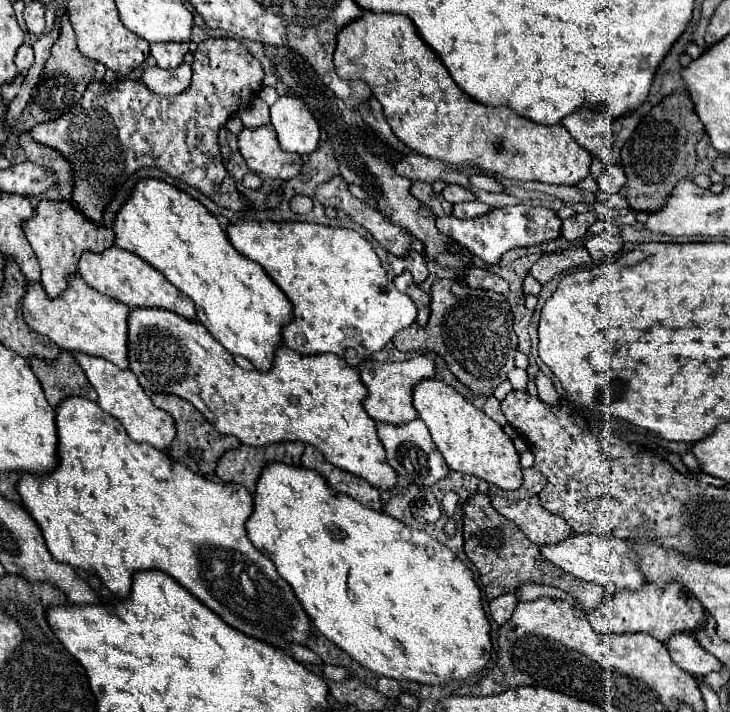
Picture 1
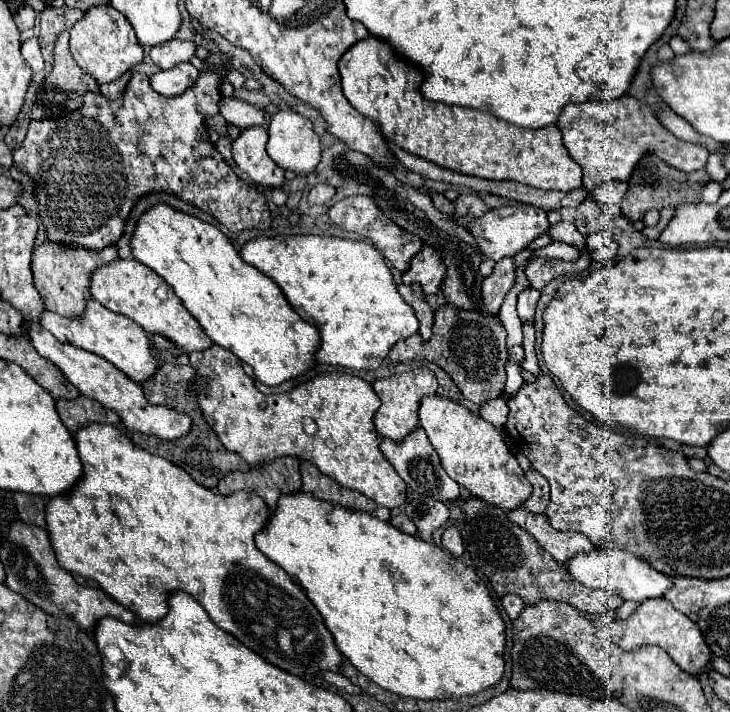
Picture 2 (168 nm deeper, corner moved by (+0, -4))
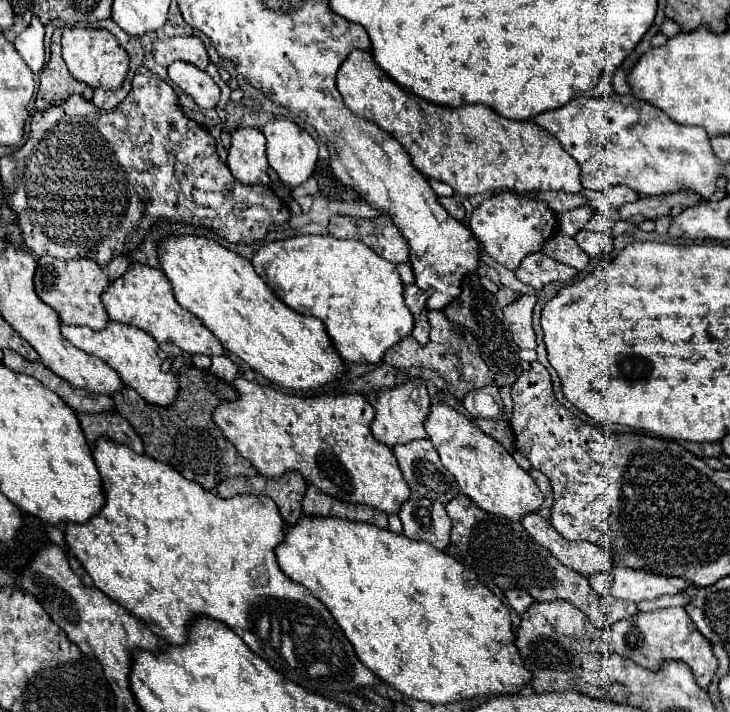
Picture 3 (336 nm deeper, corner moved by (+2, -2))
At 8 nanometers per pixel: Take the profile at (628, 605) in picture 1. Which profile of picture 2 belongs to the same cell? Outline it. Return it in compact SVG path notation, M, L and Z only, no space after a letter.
M648 598L642 602L636 612L626 620L614 620L612 624L604 626L604 634L622 650L636 650L642 644L656 644L668 652L668 656L686 672L698 676L710 658L710 650L700 634L700 628L686 616L680 614L668 600L664 598Z

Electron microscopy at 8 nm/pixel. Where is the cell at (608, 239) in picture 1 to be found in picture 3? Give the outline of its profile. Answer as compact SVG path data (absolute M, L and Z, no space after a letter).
M580 230L574 236L576 244L588 254L588 256L598 256L602 252L610 252L612 250L612 240L600 232L588 232L588 230Z

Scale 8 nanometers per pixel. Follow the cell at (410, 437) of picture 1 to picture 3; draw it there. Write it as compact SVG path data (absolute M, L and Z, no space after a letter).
M414 440L412 444L394 446L392 450L398 458L404 480L420 496L448 504L460 494L454 476L442 466L430 440Z

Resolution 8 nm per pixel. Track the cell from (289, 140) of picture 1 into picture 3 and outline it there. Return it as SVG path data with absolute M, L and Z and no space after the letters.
M276 118L276 120L268 122L262 128L262 134L266 136L268 164L278 174L278 180L272 182L272 188L288 188L288 190L294 190L296 186L304 184L312 176L312 172L316 168L316 160L318 160L318 146L316 146L314 138L308 132L300 130L288 118Z

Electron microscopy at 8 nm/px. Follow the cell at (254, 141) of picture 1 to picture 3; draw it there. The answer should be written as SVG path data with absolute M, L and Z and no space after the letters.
M238 128L232 134L232 146L228 150L226 164L230 172L242 184L264 184L270 186L266 174L268 160L264 148L264 136L256 128Z

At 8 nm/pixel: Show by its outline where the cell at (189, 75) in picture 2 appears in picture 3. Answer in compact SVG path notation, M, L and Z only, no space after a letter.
M174 62L168 66L168 78L184 94L190 94L190 98L200 108L214 108L218 104L220 88L204 70L194 68L192 64L186 64L186 62Z

